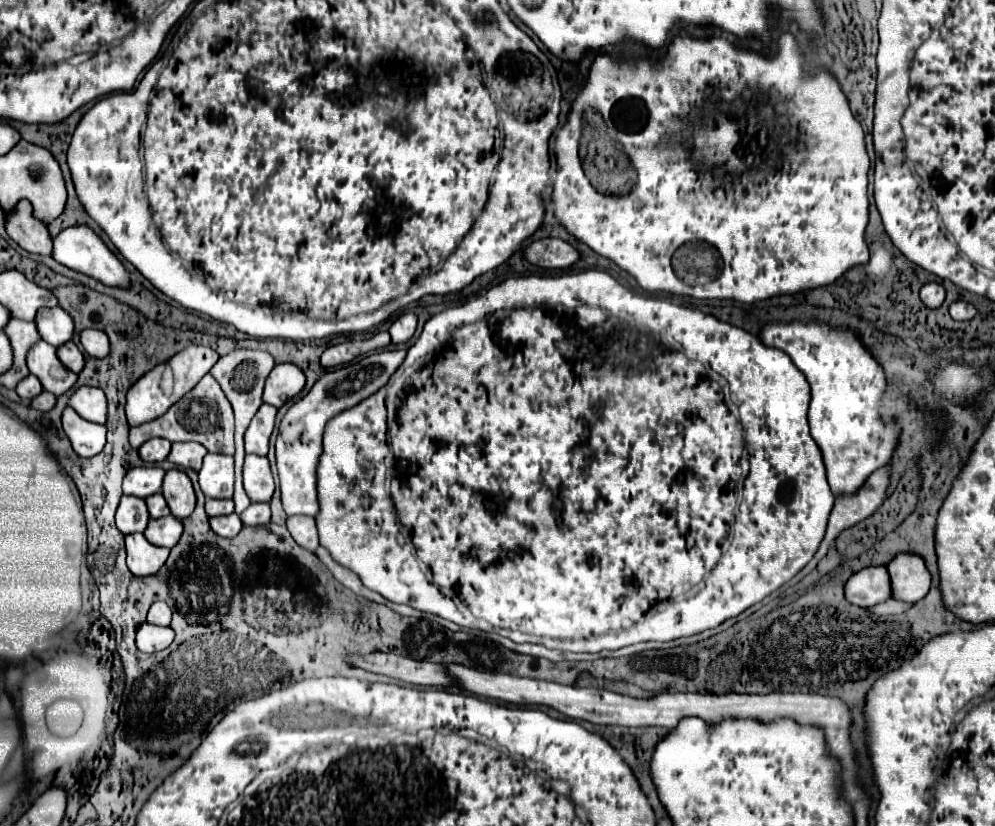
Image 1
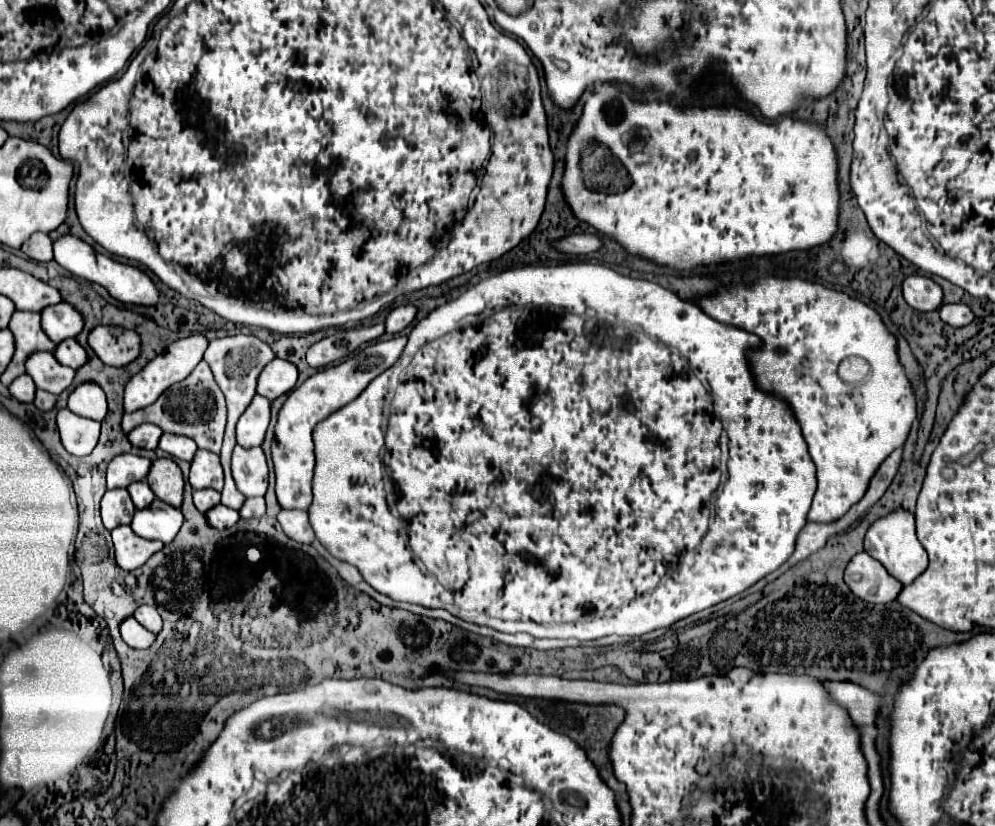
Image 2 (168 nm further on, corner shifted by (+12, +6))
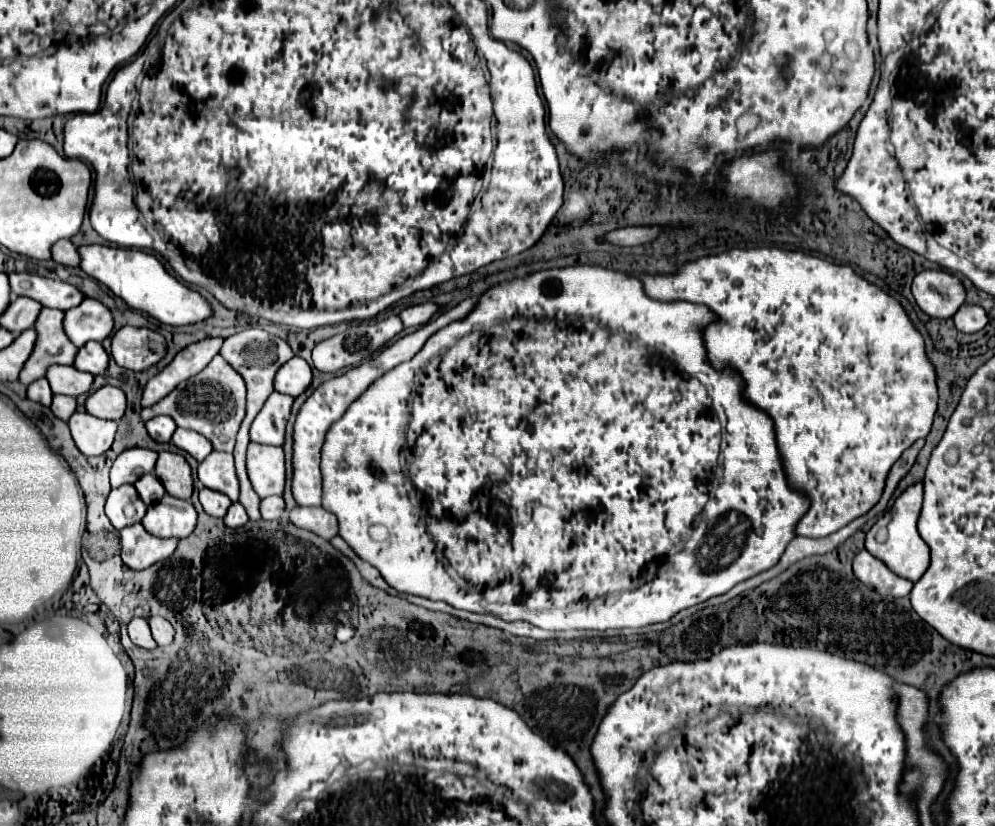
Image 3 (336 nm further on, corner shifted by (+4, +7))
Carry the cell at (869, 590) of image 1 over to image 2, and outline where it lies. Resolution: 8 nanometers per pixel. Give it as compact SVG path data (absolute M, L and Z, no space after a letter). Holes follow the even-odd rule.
M864 551L852 557L844 571L844 581L854 595L868 603L890 603L904 587L884 569L882 563Z

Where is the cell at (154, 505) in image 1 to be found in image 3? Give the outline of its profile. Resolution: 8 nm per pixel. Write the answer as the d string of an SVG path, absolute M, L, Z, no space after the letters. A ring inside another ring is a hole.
M146 474L146 476L144 476L144 478L140 478L134 486L136 486L136 490L138 490L140 498L146 502L146 506L148 506L148 504L158 502L158 500L166 494L164 486L160 484L160 480L158 480L154 474Z

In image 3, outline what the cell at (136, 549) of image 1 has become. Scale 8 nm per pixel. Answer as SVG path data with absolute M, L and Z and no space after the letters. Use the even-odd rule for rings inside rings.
M142 524L120 530L120 542L122 542L122 560L132 570L144 570L154 562L168 558L178 544L176 538L166 540L148 534Z

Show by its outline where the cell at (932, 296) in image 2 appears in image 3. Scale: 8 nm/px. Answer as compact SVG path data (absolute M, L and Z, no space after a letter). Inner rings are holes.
M924 270L916 274L912 294L922 312L932 318L952 318L966 298L962 282L942 270Z

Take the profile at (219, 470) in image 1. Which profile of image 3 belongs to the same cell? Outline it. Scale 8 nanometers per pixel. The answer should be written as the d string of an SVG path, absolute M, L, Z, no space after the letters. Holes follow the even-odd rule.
M212 452L198 466L198 480L212 490L220 490L232 502L238 500L238 478L234 472L234 458L226 452Z

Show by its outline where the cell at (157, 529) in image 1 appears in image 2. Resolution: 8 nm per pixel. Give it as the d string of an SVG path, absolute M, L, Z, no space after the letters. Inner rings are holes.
M154 499L150 503L150 507L136 511L130 527L134 529L136 535L144 537L144 539L158 539L162 543L170 543L176 533L182 527L182 511L160 501Z

